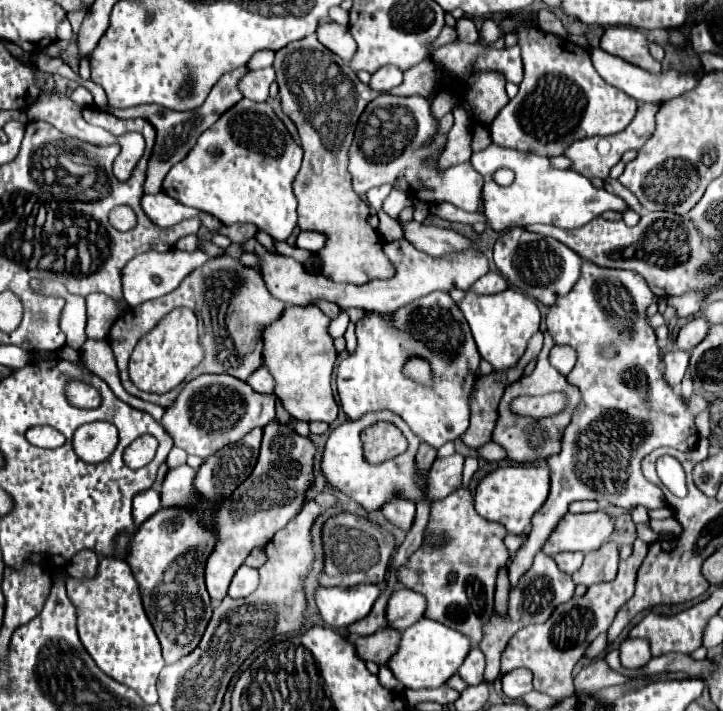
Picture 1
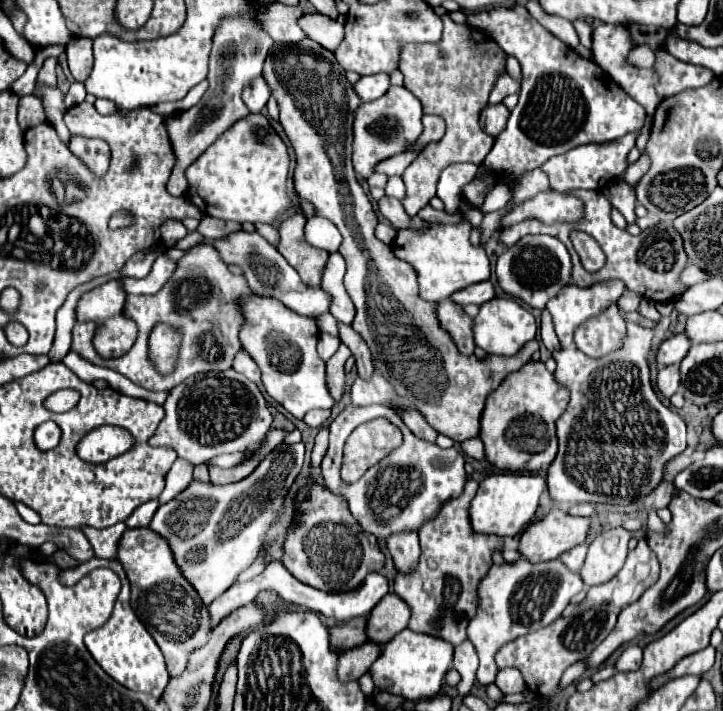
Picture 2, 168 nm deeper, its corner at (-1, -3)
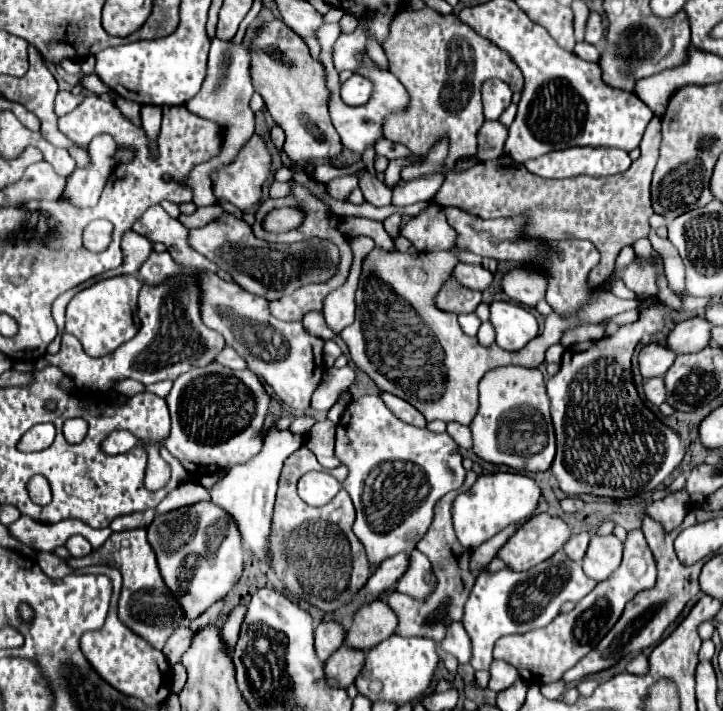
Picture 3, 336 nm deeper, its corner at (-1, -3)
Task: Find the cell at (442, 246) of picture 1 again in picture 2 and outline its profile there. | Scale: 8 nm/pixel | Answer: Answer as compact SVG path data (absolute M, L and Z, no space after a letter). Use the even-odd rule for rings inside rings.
M384 197L384 199L378 201L378 207L380 207L380 213L394 225L394 229L398 229L398 231L400 229L412 229L410 227L412 217L406 215L406 211L404 211L404 207L402 207L402 203L398 199Z

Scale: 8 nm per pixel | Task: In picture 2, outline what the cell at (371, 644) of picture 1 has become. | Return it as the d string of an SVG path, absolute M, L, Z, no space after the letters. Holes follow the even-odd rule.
M366 641L350 651L340 653L340 661L338 661L338 675L342 681L350 681L350 679L360 679L360 675L364 675L372 663L378 659L380 655L380 647L374 641Z

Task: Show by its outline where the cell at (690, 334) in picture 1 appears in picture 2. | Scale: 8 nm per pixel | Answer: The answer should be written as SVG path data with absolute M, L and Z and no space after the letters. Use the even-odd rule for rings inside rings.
M678 333L660 345L656 361L660 365L678 365L686 357L686 351L690 351L690 345L692 343L690 339L686 339L686 333Z

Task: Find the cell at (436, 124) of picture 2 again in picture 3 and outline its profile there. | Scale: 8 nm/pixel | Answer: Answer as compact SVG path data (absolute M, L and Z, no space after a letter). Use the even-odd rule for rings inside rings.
M654 117L648 123L644 139L640 143L640 157L626 169L624 173L612 177L570 177L570 179L542 179L526 171L522 163L514 163L508 155L502 155L494 161L476 163L464 171L448 169L444 165L446 145L440 141L428 155L426 161L414 167L402 169L402 181L410 181L422 175L442 173L444 183L432 199L440 207L458 207L470 215L480 219L498 219L498 217L514 217L526 215L524 237L538 241L562 241L562 239L588 239L596 245L602 259L596 269L592 269L594 287L604 283L612 271L614 261L622 247L632 245L634 241L648 237L650 223L648 219L654 215L650 201L650 181L652 171L658 161L660 147L660 119Z

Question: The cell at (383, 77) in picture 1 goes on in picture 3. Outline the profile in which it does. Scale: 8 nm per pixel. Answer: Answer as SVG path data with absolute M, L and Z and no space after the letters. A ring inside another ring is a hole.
M352 75L346 83L342 83L342 89L340 89L340 97L346 105L352 105L352 107L358 107L358 105L364 105L372 95L372 83L360 75Z

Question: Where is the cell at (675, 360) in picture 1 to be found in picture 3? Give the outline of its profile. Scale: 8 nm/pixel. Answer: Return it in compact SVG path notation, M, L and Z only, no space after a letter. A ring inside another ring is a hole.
M654 377L654 379L644 381L642 389L644 389L644 397L650 405L658 407L666 401L666 389L664 389L664 383L662 383L662 377Z

